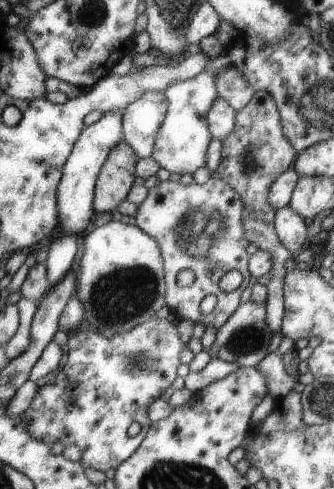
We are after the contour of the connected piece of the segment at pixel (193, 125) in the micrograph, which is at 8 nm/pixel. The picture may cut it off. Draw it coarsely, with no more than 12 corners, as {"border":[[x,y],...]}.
{"border":[[228,47],[195,77],[165,89],[153,159],[177,175],[205,167],[207,113]]}

